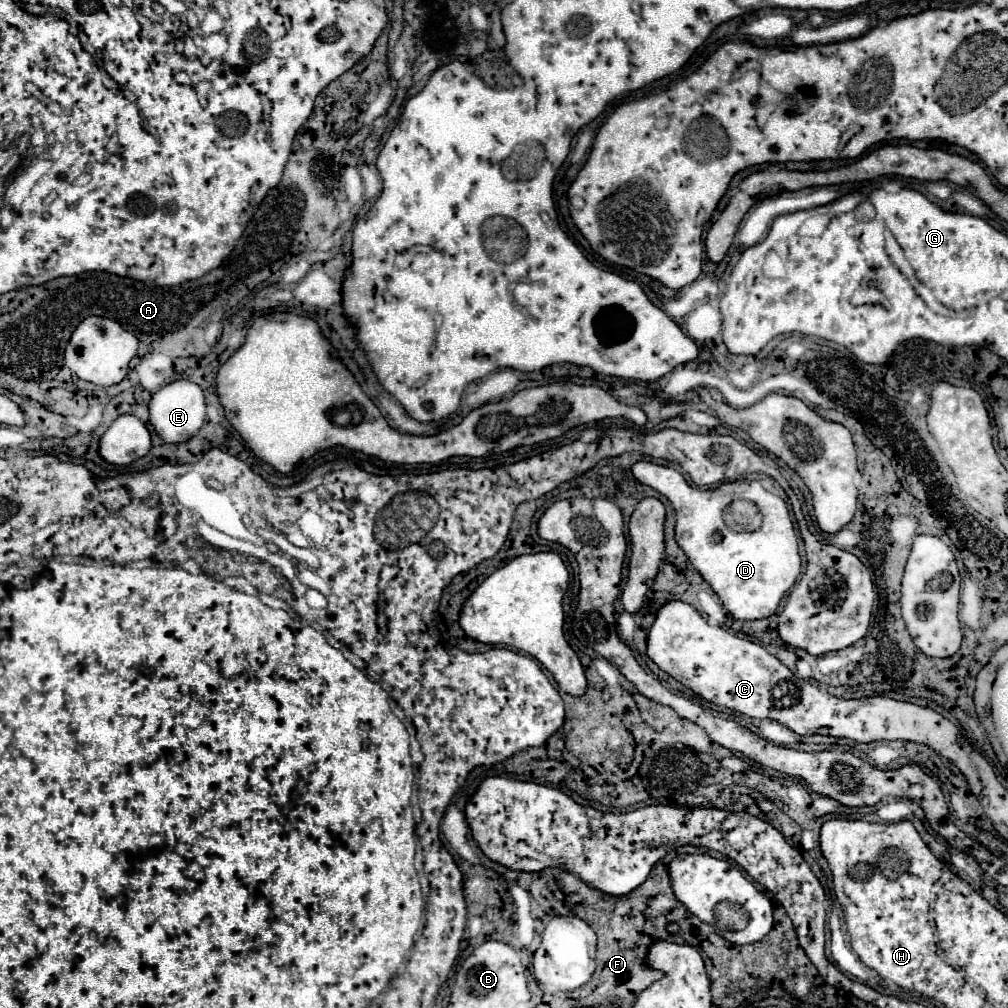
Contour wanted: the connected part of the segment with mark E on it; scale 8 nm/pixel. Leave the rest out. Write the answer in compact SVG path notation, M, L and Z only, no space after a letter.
M176 380L154 392L150 400L150 424L156 434L168 444L180 444L192 438L206 418L206 402L202 388L190 380Z

